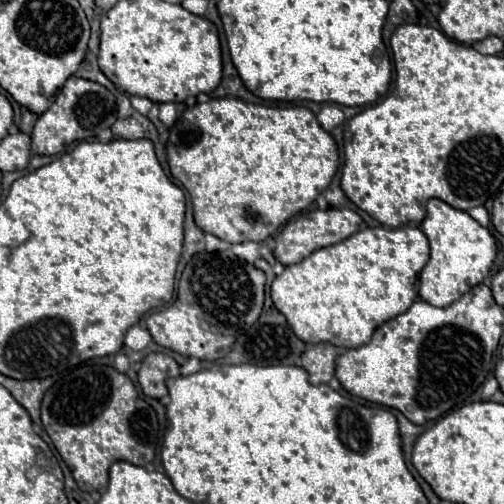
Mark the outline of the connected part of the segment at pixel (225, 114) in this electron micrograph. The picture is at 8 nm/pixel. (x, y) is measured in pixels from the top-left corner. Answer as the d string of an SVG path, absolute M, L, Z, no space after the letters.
M211 98L205 104L197 104L189 110L185 110L183 118L179 118L175 122L175 126L169 132L169 142L167 142L167 156L169 156L169 168L171 174L189 190L191 194L191 202L193 202L193 214L195 214L195 222L203 232L209 232L225 242L237 244L237 242L245 242L245 240L253 240L253 242L263 242L269 236L273 236L287 220L291 220L297 212L305 210L311 202L315 202L315 198L329 186L333 174L337 172L339 166L339 154L337 154L337 144L333 140L333 136L329 132L323 130L323 126L317 122L315 114L305 108L305 106L261 106L261 104L251 104L251 102L243 102L243 100L235 100L235 98Z

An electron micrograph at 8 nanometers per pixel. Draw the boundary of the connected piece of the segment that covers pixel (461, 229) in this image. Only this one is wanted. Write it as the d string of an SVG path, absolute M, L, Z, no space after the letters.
M439 198L427 202L427 216L421 222L421 230L429 238L431 258L419 276L419 296L431 306L449 306L469 288L481 284L489 274L497 256L495 238L467 212L457 210Z

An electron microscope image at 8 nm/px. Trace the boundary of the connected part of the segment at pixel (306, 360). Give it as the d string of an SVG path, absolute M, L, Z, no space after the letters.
M315 344L301 354L301 360L311 384L327 384L335 376L337 348L333 344Z

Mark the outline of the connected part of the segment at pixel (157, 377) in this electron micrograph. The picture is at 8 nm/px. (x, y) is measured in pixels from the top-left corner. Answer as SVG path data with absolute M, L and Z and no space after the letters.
M151 352L139 368L139 384L143 392L151 398L161 400L167 396L167 386L165 380L171 376L179 376L179 364L161 352Z

